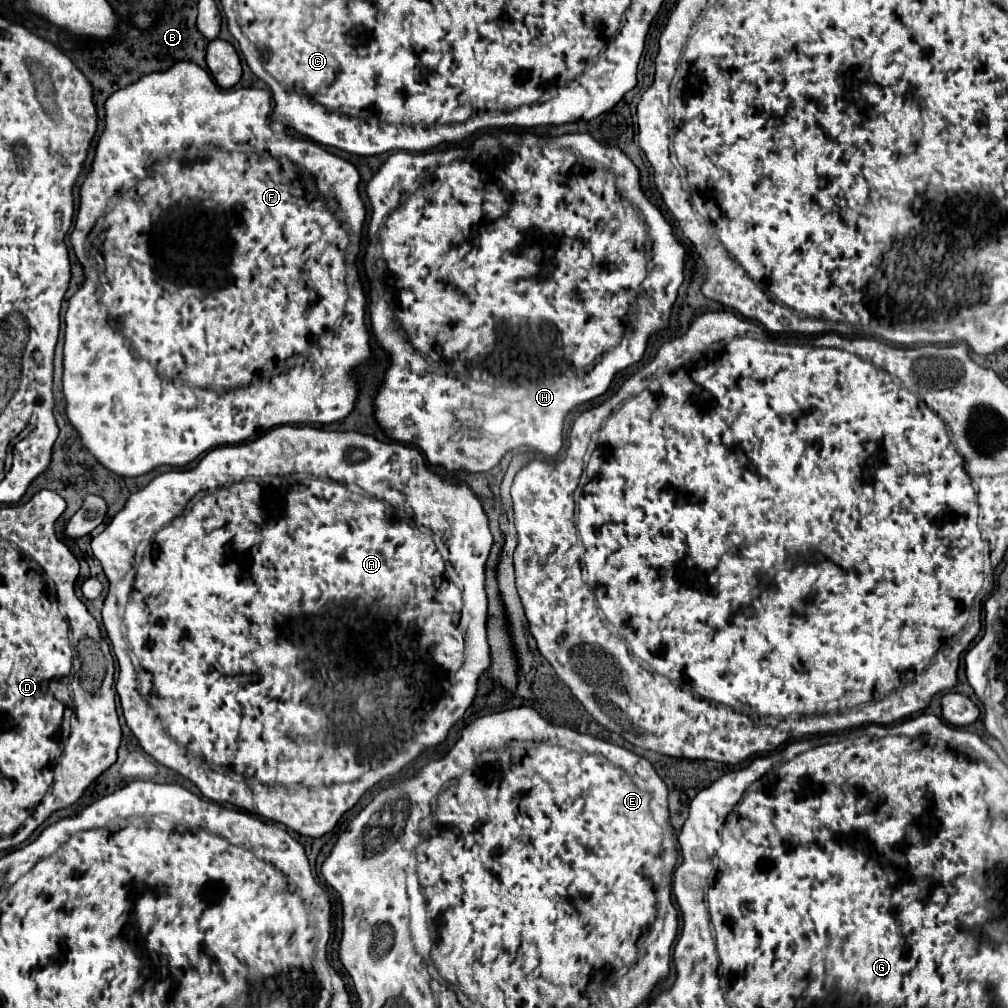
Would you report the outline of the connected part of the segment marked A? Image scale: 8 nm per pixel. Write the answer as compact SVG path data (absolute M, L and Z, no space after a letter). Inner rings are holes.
M288 425L288 427L276 427L276 429L268 431L264 437L260 437L260 439L256 439L256 441L250 441L250 443L228 445L228 447L216 447L216 449L212 449L212 451L210 451L194 469L162 473L162 475L158 475L154 481L150 481L144 489L140 489L140 491L136 491L134 495L130 495L130 499L126 501L124 509L106 525L106 529L104 529L98 537L92 539L92 551L94 551L94 555L98 557L98 561L102 563L102 569L104 569L104 573L106 573L108 581L110 581L110 593L108 593L108 597L106 597L106 601L104 601L101 614L103 626L106 627L107 636L113 647L113 653L118 656L120 673L116 683L116 691L118 691L118 695L120 695L124 719L126 719L128 727L132 729L132 733L138 737L142 749L144 749L150 757L154 757L158 763L162 763L162 765L166 765L166 767L178 771L178 773L184 775L186 779L190 779L190 781L192 781L192 783L194 783L210 801L222 803L222 805L234 805L234 807L238 807L238 809L242 809L242 811L248 811L248 813L254 813L254 815L258 815L258 817L264 817L264 819L282 823L282 825L286 825L288 829L292 829L292 831L296 831L296 833L300 833L300 835L322 837L324 833L332 831L334 825L338 823L338 819L358 803L358 799L364 795L364 791L366 791L368 787L376 785L376 783L382 781L384 777L398 775L398 773L402 771L402 767L406 767L412 759L416 759L416 757L420 755L420 751L424 751L426 747L438 745L438 743L448 735L450 727L452 727L452 725L464 715L464 711L470 707L470 703L472 703L472 699L474 699L474 695L476 695L478 677L480 677L480 675L488 669L488 665L490 665L490 647L488 647L486 627L488 618L488 601L485 591L486 568L484 567L486 566L488 553L490 553L490 547L492 547L492 533L490 533L490 529L488 529L488 517L486 517L486 513L484 513L484 509L482 509L482 505L480 505L480 499L474 495L474 491L472 491L466 483L452 483L452 481L440 479L436 473L430 471L430 467L426 465L426 461L424 461L424 457L420 455L420 451L414 449L414 447L410 447L410 445L392 443L392 441L378 441L378 439L374 439L374 437L370 437L370 435L362 435L362 433L354 433L354 431L342 433L342 431L324 431L324 429L316 429L316 427L296 427L296 425L290 427L290 425ZM407 516L412 518L412 521L406 519ZM152 533L158 535L158 563L138 563L138 567L136 567L136 579L134 579L136 583L132 585L132 591L130 591L130 597L128 597L128 605L126 605L126 613L120 615L118 605L116 605L116 583L122 581L122 579L126 577L126 573L134 567L134 553L136 553L138 543L140 543L142 539L148 539ZM446 565L451 566L452 569L454 568L456 573L458 573L458 576L444 576L451 575L451 573L447 573L449 570L446 568ZM472 651L480 651L480 657L472 657ZM420 657L432 657L432 663L440 665L446 673L456 673L456 669L462 665L462 667L458 669L458 673L456 673L456 683L449 689L451 696L442 696L444 693L434 693L434 695L430 695L430 681L428 681L428 673L426 673L426 671L428 671L428 665L426 665L426 667L422 665L422 671L420 671ZM310 679L312 679L312 711L310 711ZM358 679L360 679L360 715L358 715ZM326 685L328 685L328 725L326 725Z

